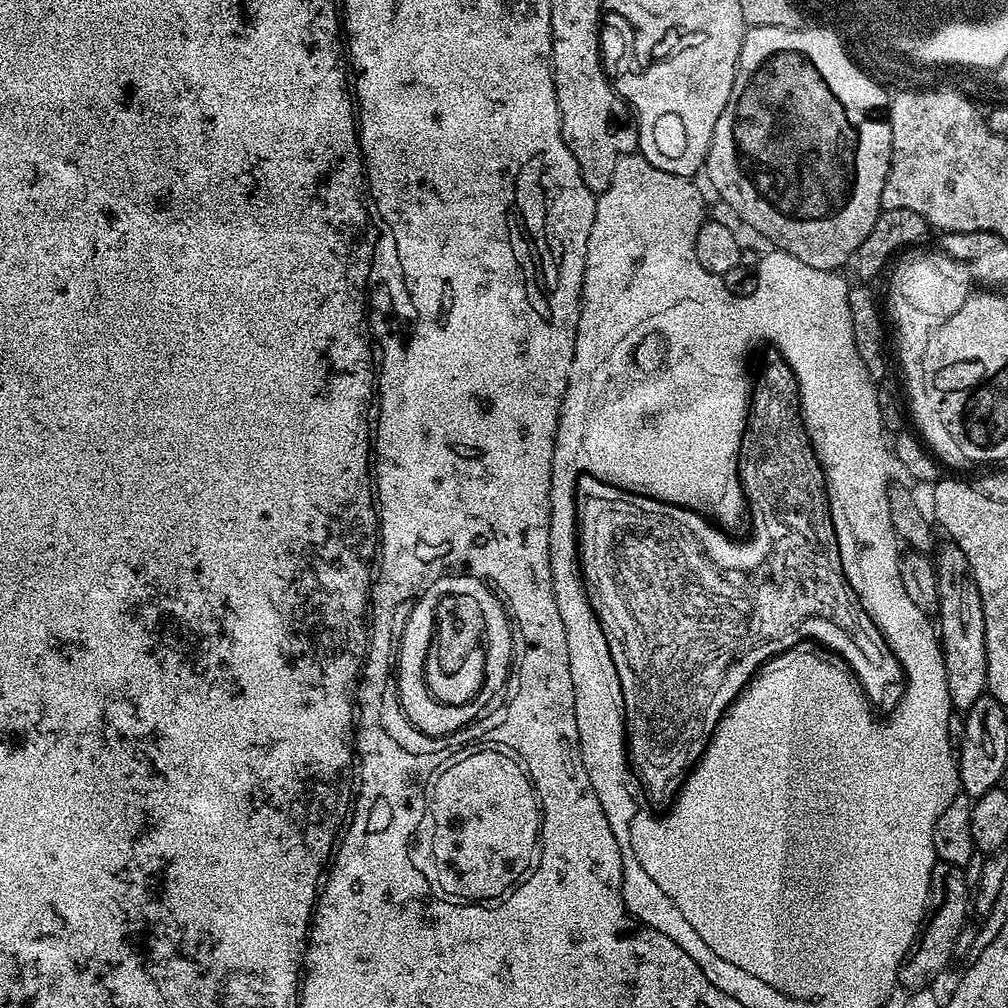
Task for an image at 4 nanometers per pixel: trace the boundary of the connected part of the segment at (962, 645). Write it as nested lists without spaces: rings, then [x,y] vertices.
[[[944,542],[935,549],[934,563],[938,584],[938,598],[940,611],[938,613],[938,635],[940,648],[944,651],[944,665],[946,666],[946,690],[950,690],[950,702],[953,709],[967,710],[978,702],[978,698],[985,695],[988,686],[986,674],[986,622],[982,614],[982,598],[978,594],[978,586],[972,581],[972,574],[968,571],[966,554],[956,544]]]

